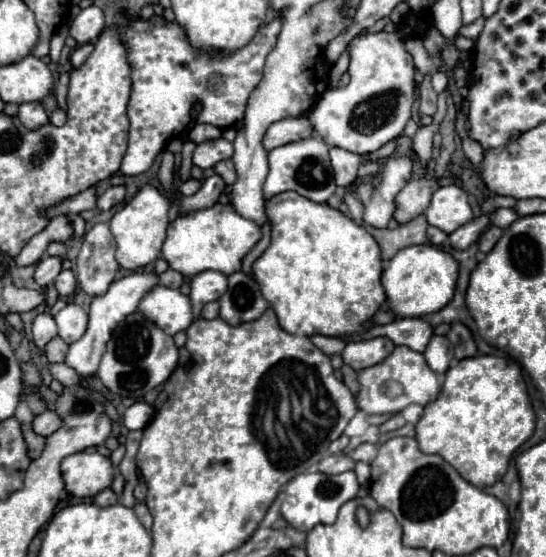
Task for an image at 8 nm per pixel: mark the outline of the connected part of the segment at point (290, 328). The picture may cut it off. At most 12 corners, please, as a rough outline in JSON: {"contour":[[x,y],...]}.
{"contour":[[298,192],[266,200],[252,264],[280,326],[368,330],[376,240]]}

